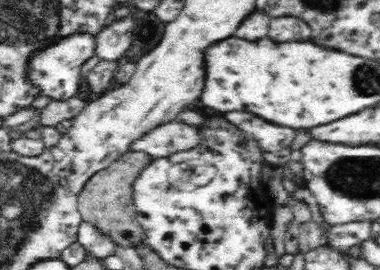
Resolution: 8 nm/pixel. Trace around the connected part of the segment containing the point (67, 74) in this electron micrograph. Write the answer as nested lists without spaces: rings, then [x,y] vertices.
[[[73,34],[62,37],[54,45],[32,49],[24,65],[24,82],[37,91],[40,97],[52,101],[66,102],[80,93],[82,87],[82,69],[88,59],[95,55],[94,37],[89,34]]]

